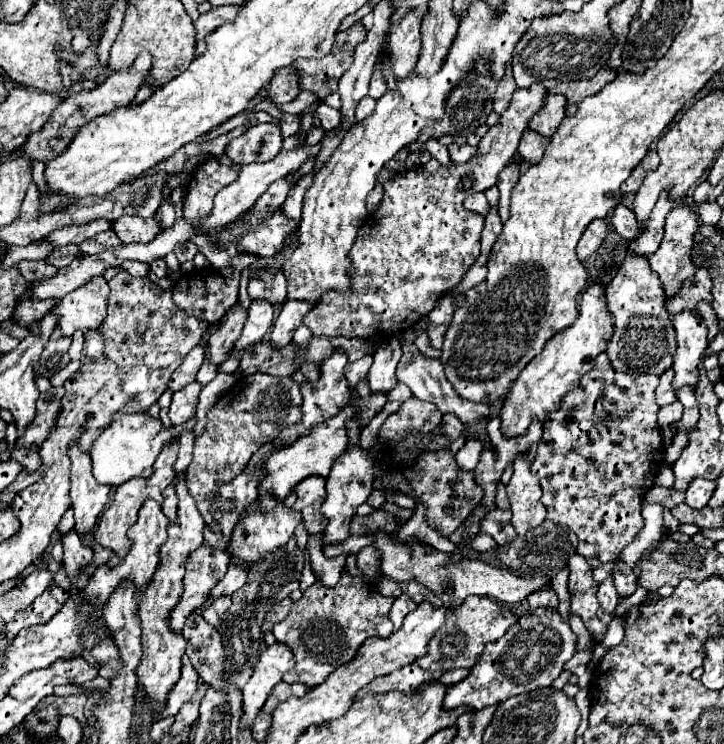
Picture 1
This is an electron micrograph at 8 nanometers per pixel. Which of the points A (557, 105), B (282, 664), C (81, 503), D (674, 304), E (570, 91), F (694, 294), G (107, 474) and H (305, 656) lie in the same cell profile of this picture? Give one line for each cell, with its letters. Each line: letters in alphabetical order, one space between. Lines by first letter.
A
B
C
D F
E
G
H

